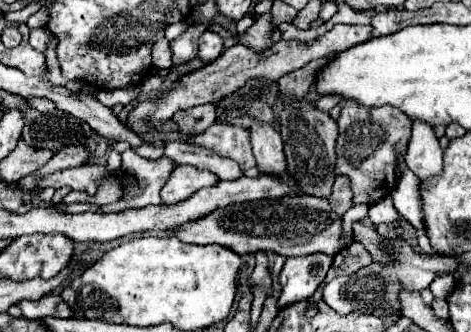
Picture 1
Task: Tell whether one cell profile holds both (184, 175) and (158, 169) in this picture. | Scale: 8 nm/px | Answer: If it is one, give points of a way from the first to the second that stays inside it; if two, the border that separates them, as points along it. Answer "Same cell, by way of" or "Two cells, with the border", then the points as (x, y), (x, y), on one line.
Two cells, with the border (162, 205), (160, 189), (163, 188), (163, 186), (167, 183), (168, 177), (170, 176), (172, 169), (176, 168), (176, 165)

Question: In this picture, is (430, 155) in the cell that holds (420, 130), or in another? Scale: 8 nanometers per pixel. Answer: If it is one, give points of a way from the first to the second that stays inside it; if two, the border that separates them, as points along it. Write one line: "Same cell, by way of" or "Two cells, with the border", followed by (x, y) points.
Same cell, by way of (425, 143)

